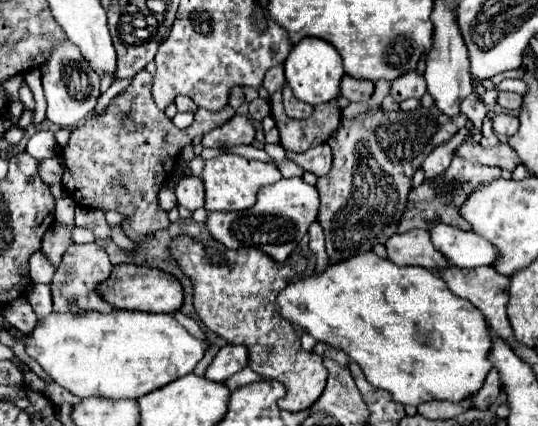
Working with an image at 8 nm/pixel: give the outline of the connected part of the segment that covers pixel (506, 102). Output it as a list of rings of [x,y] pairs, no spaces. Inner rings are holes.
[[[498,92],[496,96],[496,104],[508,112],[516,112],[520,110],[520,104],[522,104],[522,94],[516,94],[516,92]]]

